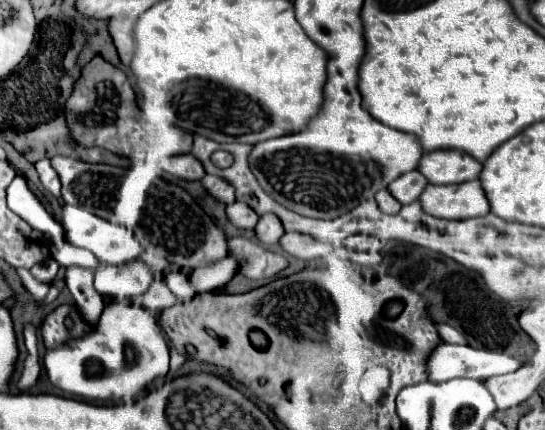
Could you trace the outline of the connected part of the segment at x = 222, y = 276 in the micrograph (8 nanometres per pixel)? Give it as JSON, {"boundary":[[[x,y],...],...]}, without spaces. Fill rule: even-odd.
{"boundary":[[[223,258],[221,262],[209,266],[209,268],[199,268],[195,270],[195,288],[203,288],[199,292],[211,292],[215,288],[221,288],[225,286],[233,276],[235,276],[235,270],[237,270],[237,260],[233,258]]]}

